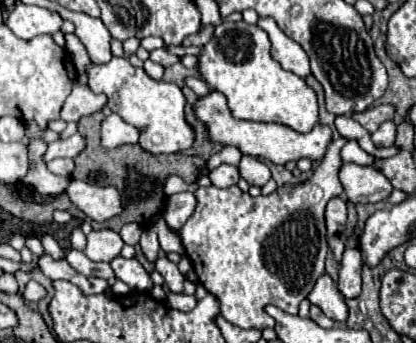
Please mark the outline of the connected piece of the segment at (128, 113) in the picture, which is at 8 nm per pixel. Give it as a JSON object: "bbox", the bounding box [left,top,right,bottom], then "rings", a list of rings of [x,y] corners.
{"bbox":[89,57,195,153],"rings":[[[113,57],[105,65],[91,63],[89,89],[109,97],[113,113],[123,117],[141,133],[139,145],[149,153],[179,153],[195,143],[195,131],[185,119],[187,99],[175,83],[151,79],[143,67],[133,67],[125,57]]]}

